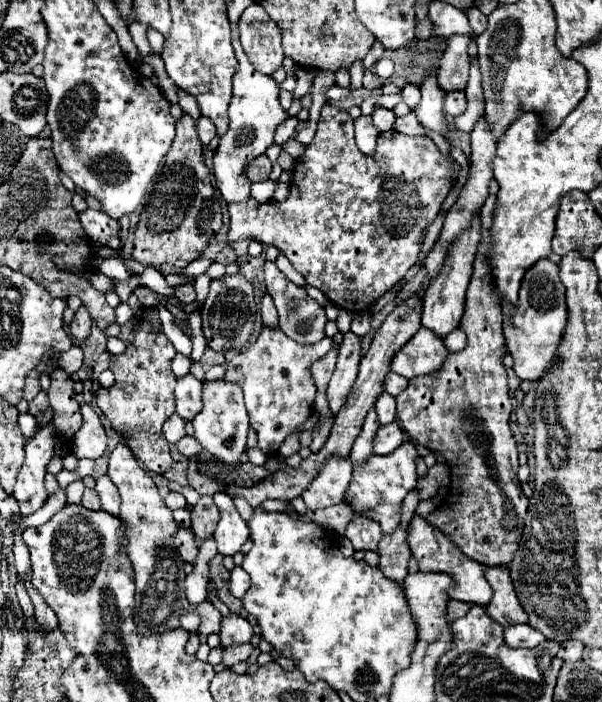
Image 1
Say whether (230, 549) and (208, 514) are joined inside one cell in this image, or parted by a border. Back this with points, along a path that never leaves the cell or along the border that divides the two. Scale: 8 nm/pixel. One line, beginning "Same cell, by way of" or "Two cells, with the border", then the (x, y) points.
Two cells, with the border (213, 497), (216, 507), (218, 507), (218, 511), (220, 512), (220, 518), (216, 530), (214, 531), (213, 537)

